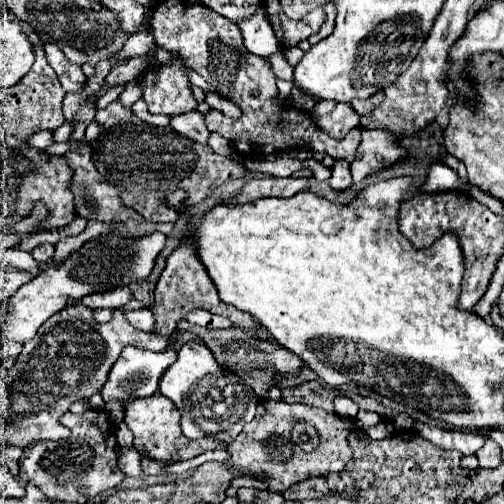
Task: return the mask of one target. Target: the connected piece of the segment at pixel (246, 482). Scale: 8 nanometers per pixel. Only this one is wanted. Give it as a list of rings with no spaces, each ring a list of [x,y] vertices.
[[[242,477],[242,478],[234,479],[231,482],[231,486],[234,486],[236,488],[254,487],[255,489],[258,489],[261,491],[267,491],[269,489],[269,487],[265,485],[265,483],[261,483],[260,481],[257,481],[250,477]]]

